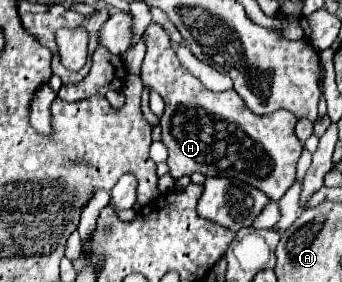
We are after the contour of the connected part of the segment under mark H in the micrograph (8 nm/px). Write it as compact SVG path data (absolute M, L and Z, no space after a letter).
M151 22L145 28L147 54L141 66L141 80L147 88L161 94L165 112L161 116L163 144L169 150L169 174L173 178L201 172L205 176L237 178L259 188L271 200L279 200L295 182L301 142L295 136L295 114L277 110L273 114L253 114L235 90L211 92L191 72L187 72L167 32Z

